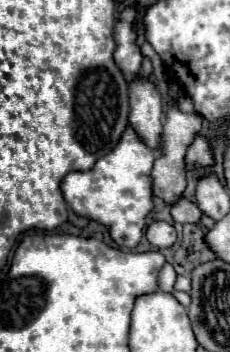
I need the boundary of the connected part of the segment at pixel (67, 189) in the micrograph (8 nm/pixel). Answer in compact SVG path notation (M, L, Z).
M128 126L120 144L106 156L102 156L88 172L70 172L62 180L62 194L68 206L78 214L102 222L110 228L116 244L134 248L144 230L144 218L152 210L152 180L150 170L154 164L154 152L144 146L136 132Z

